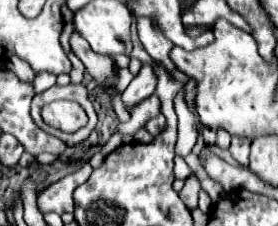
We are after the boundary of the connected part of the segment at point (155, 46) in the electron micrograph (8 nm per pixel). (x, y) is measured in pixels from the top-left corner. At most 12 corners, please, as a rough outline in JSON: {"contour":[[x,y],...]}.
{"contour":[[137,17],[137,29],[145,51],[187,83],[169,59],[173,43],[161,31],[153,31],[149,17]]}

